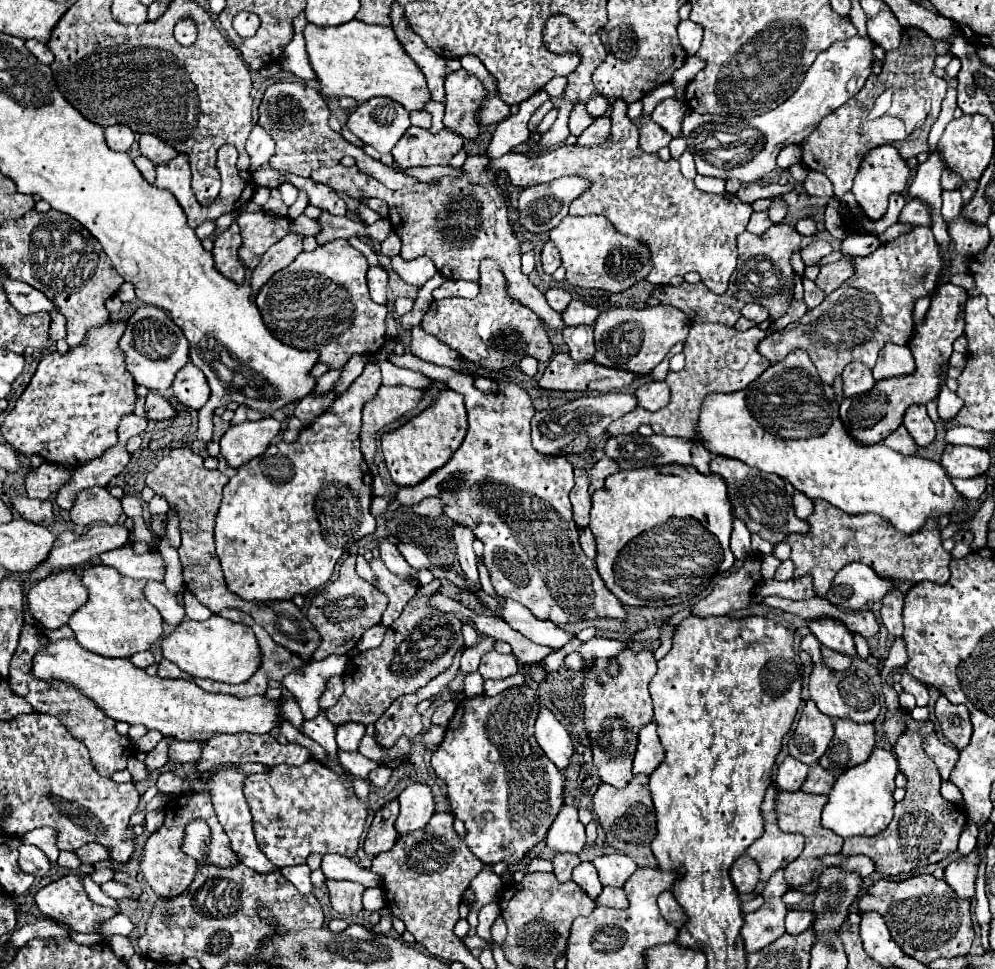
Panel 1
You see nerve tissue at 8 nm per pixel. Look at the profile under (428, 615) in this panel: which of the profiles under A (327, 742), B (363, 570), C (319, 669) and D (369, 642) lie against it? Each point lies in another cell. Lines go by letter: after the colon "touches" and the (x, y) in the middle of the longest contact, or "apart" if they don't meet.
A: touches (328, 719)
B: apart
C: touches (346, 667)
D: touches (376, 646)

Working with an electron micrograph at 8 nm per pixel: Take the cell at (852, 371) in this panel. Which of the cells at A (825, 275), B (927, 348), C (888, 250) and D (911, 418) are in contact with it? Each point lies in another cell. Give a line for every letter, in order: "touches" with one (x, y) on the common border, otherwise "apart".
A: apart
B: touches (861, 394)
C: touches (852, 362)
D: apart

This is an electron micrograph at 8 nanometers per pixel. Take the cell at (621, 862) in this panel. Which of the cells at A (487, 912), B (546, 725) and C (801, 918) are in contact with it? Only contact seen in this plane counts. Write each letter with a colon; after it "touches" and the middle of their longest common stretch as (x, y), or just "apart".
A: apart
B: apart
C: apart

